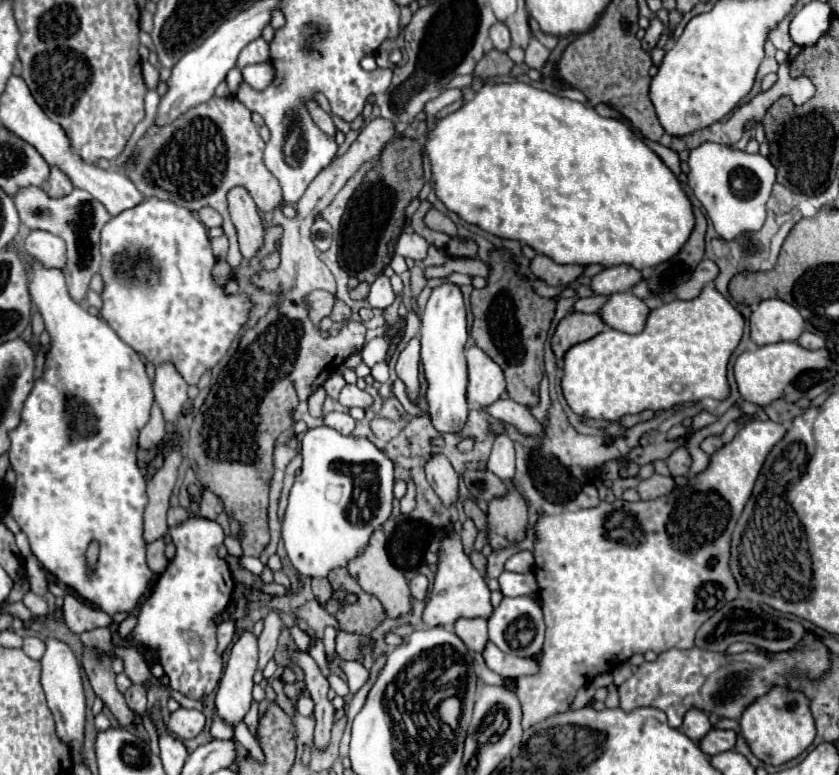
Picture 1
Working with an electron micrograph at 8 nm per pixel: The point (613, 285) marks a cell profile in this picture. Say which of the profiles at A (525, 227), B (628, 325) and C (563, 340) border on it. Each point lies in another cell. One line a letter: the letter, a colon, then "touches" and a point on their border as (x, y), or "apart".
A: touches (625, 265)
B: touches (619, 291)
C: apart

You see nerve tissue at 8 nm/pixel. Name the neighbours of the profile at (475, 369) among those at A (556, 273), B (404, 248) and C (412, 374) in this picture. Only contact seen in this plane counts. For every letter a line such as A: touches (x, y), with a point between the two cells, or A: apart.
A: apart
B: apart
C: apart

